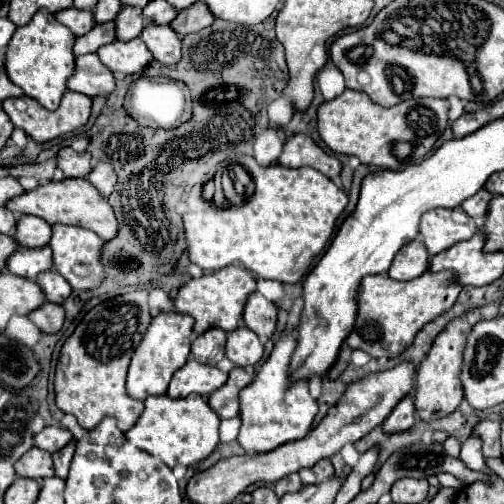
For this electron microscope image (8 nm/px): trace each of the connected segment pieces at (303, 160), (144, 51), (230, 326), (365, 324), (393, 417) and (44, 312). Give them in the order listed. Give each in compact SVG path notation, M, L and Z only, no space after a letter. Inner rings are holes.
M299 133L293 139L289 139L283 147L283 153L279 157L279 163L283 167L299 169L299 167L313 167L321 171L329 179L339 179L341 175L341 161L335 155L327 155L311 137Z
M133 39L125 43L115 41L107 47L101 47L97 55L103 61L103 65L107 65L111 71L119 71L125 75L139 75L153 61L151 51L141 39Z
M225 267L215 273L207 273L201 279L191 279L185 283L175 299L175 311L191 315L195 319L195 333L203 333L211 327L219 327L223 331L233 331L239 325L239 319L243 315L243 307L247 303L247 297L257 289L257 279L253 273L249 273L243 267Z
M427 271L419 279L413 281L395 281L389 275L371 275L363 279L359 291L359 313L355 327L347 339L351 349L361 349L371 357L387 357L393 359L411 345L415 333L439 317L441 313L449 311L457 301L463 285L455 283L453 271L433 273Z
M405 397L405 399L393 409L393 413L385 419L385 423L383 423L383 433L391 435L391 433L409 431L409 429L413 427L413 423L415 423L413 413L415 413L413 401L411 401L411 397Z
M45 303L29 315L29 319L39 327L41 333L57 333L65 321L65 309L57 303Z

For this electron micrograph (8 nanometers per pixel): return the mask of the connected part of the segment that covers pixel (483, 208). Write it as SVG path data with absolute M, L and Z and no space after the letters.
M487 189L483 191L477 191L471 199L465 199L461 203L463 211L467 211L467 215L471 215L478 229L481 229L487 218L487 207L489 207L489 201L493 199L493 193L489 193Z

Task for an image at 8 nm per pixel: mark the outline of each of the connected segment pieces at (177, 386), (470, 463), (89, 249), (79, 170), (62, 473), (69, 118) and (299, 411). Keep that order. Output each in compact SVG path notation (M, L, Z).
M189 359L185 367L181 367L169 385L169 397L187 397L191 393L211 395L227 381L227 373L215 365L203 365L195 359Z
M471 435L471 437L463 443L459 459L463 461L463 465L465 465L467 469L479 471L479 473L485 473L485 475L491 475L493 471L485 465L485 457L483 457L483 453L481 453L481 447L483 447L481 439L475 437L475 435Z
M55 225L49 247L53 249L55 271L59 271L73 289L89 291L103 283L105 267L101 263L101 253L105 247L105 239L101 239L97 233L83 227L73 227L73 225Z
M65 147L59 151L57 157L59 169L65 173L65 177L87 177L91 173L91 153L75 153L71 147Z
M69 443L67 447L53 453L53 463L55 463L55 475L57 477L67 479L67 471L69 471L69 463L73 459L73 453L75 453L75 443Z
M67 91L63 95L63 101L61 101L59 109L57 111L49 111L39 101L23 95L19 99L7 99L3 103L3 109L11 117L11 121L13 121L15 127L23 129L37 143L47 143L47 141L51 141L51 139L55 139L59 135L65 135L65 133L71 133L71 131L81 129L89 121L89 115L91 115L91 99L87 99L85 95Z
M283 333L273 347L269 359L263 363L255 381L241 391L241 431L239 431L239 445L245 451L253 453L267 453L285 445L289 441L303 439L317 415L317 401L309 395L307 381L289 381L289 359L295 349L295 337L291 333Z

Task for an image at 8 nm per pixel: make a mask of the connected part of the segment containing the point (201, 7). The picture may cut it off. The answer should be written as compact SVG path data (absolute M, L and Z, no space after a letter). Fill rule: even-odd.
M199 1L199 3L179 11L179 15L175 17L175 23L171 23L171 29L179 37L185 37L189 33L195 33L195 31L201 31L201 29L213 25L213 21L215 21L215 17L209 11L209 7Z

